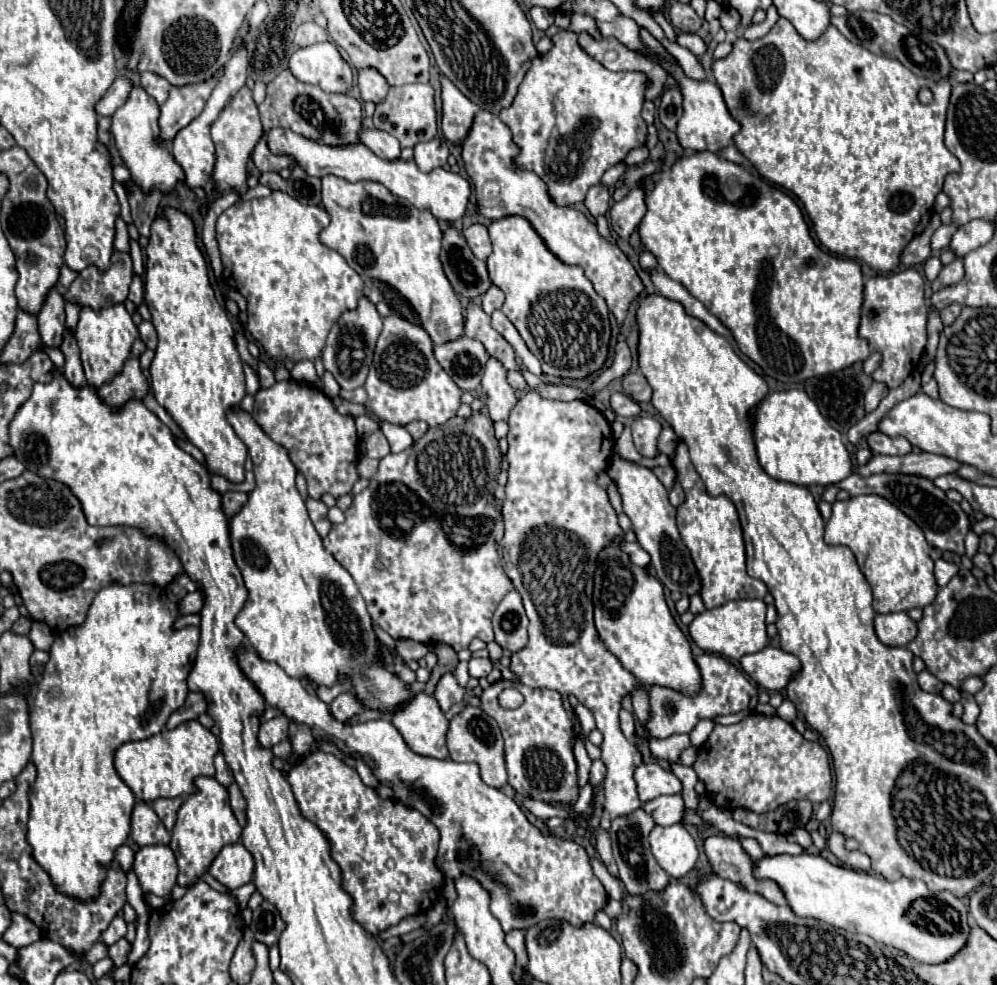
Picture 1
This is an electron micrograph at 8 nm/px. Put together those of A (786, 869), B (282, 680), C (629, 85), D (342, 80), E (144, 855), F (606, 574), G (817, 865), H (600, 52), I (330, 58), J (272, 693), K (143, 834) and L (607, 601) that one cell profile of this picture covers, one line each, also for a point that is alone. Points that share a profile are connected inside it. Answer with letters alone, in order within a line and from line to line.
A G
B J
C
D I
E
F L
H
K

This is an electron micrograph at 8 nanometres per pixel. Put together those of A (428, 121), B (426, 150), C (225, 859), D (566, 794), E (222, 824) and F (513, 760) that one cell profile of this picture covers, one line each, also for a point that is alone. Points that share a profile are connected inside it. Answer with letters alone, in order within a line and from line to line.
A
B
C
D F
E

